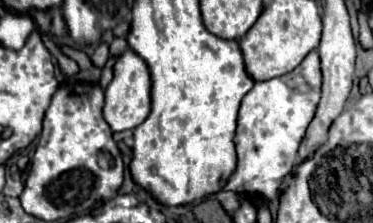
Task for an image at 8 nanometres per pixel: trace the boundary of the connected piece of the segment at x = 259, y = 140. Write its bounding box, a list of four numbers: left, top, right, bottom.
[225,50,321,200]

